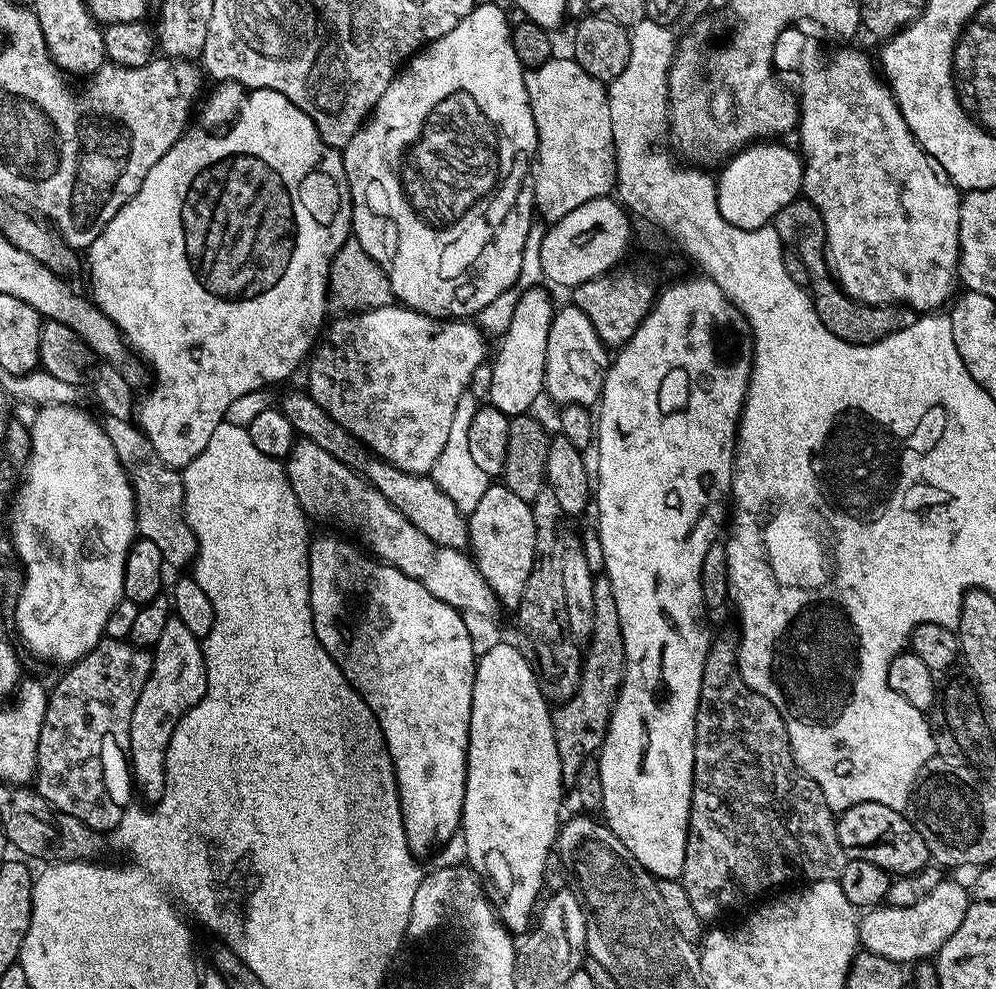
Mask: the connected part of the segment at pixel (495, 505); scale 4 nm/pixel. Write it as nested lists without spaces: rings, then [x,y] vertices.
[[[503,482],[489,483],[482,502],[474,506],[467,517],[470,555],[476,561],[482,578],[496,595],[501,609],[515,610],[522,602],[522,590],[526,590],[526,578],[530,578],[534,550],[534,508],[529,501],[518,498]]]

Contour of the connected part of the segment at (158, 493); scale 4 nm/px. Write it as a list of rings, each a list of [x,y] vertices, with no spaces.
[[[131,419],[111,421],[110,435],[114,450],[132,482],[132,494],[136,497],[136,531],[162,550],[163,559],[168,556],[166,565],[172,560],[172,524],[188,524],[184,516],[184,477],[158,458],[154,446]]]

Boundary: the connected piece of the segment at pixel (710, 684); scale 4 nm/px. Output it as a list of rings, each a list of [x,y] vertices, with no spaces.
[[[735,627],[728,628],[725,632],[720,632],[716,637],[711,637],[710,643],[707,645],[704,654],[704,669],[702,670],[702,690],[700,691],[700,701],[698,702],[698,710],[696,711],[696,737],[694,738],[694,770],[692,771],[692,801],[690,802],[690,814],[688,815],[688,837],[686,838],[686,854],[684,855],[684,871],[682,873],[682,883],[686,894],[690,894],[690,906],[694,906],[694,910],[700,915],[701,921],[708,922],[708,920],[716,920],[719,916],[724,916],[727,912],[740,912],[751,909],[753,906],[759,905],[765,898],[771,897],[773,894],[779,893],[781,890],[787,889],[789,886],[804,884],[813,884],[819,880],[834,880],[839,881],[842,870],[846,863],[846,857],[842,846],[838,842],[838,830],[836,829],[837,817],[834,815],[831,806],[826,802],[826,798],[822,794],[822,790],[814,781],[809,778],[805,772],[800,771],[800,767],[796,764],[796,759],[792,753],[790,746],[790,738],[786,730],[786,722],[782,718],[782,714],[776,707],[770,703],[762,694],[758,694],[750,688],[742,678],[740,667],[738,666],[738,658],[736,653],[738,651],[738,632]]]

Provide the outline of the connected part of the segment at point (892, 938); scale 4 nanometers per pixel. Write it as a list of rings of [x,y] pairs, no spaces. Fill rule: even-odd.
[[[948,878],[941,879],[940,884],[934,886],[934,890],[930,890],[930,894],[926,894],[926,898],[922,898],[922,902],[914,902],[914,906],[898,906],[897,908],[877,906],[865,911],[858,924],[859,943],[874,954],[896,960],[901,966],[907,965],[907,960],[912,960],[911,962],[927,961],[929,958],[935,957],[946,942],[946,938],[950,938],[950,934],[954,934],[954,930],[958,930],[958,926],[962,926],[962,918],[966,918],[969,903],[970,892],[965,885],[963,888],[962,885],[955,884]]]

